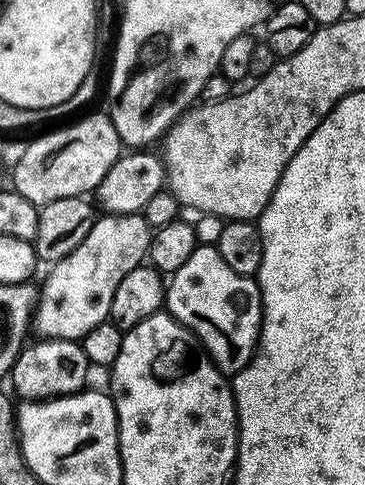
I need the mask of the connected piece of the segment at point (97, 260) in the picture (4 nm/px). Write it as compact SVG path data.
M118 213L115 215L97 216L94 227L66 259L55 262L44 281L44 289L38 295L38 306L34 314L34 329L41 338L57 341L79 342L98 323L109 320L110 303L114 303L114 291L118 291L118 283L130 275L130 271L141 268L148 256L148 248L152 242L154 230L148 225L147 219L140 213Z

